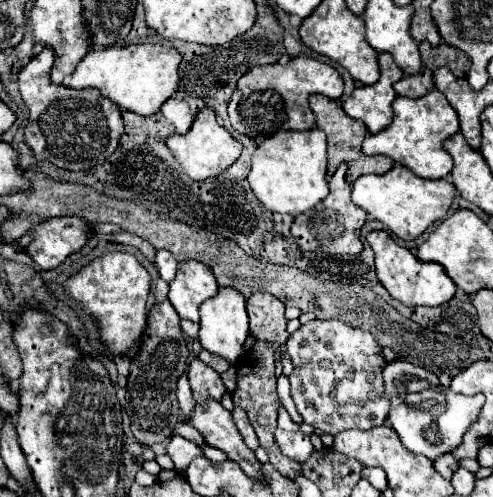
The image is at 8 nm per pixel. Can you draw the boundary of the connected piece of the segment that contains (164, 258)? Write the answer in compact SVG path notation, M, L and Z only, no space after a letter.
M156 250L156 268L160 272L160 278L164 282L170 282L172 276L176 274L176 260L168 250Z

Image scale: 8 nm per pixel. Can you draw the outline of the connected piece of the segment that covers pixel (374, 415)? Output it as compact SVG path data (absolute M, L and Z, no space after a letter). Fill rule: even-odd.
M312 320L288 338L286 350L294 364L294 372L290 374L292 400L306 424L326 434L350 428L370 430L384 424L390 410L382 378L386 360L370 332L352 328L340 320Z

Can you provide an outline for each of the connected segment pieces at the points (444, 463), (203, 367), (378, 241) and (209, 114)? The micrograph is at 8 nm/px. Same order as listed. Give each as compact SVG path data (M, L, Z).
M448 454L448 456L440 456L440 460L434 460L434 468L436 468L446 480L450 480L452 474L454 474L460 466L458 466L458 460L456 460L452 454Z
M194 358L190 362L188 380L190 380L190 388L192 388L196 404L206 402L208 398L214 398L214 400L220 402L220 398L226 394L226 388L222 384L220 374L198 358Z
M384 230L370 232L366 240L376 254L376 274L380 278L382 286L390 292L392 298L400 300L404 306L440 306L454 296L456 286L446 276L446 272L440 264L420 262L410 250L398 246L392 240L392 236Z
M208 106L198 112L194 124L190 126L190 130L186 134L168 136L166 144L178 156L180 164L184 164L184 170L188 172L188 176L192 180L206 180L210 176L218 176L220 172L224 172L224 168L228 168L232 162L236 162L242 152L242 144L238 140L234 140L224 126L218 124L216 112Z

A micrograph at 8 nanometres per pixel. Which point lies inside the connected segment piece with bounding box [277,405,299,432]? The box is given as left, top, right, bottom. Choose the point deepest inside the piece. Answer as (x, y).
(284, 421)

